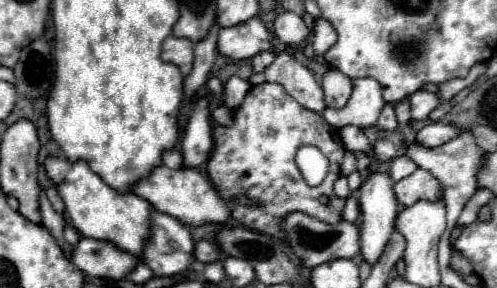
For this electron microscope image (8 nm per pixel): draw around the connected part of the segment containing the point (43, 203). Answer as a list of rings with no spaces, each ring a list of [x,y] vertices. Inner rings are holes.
[[[44,193],[40,195],[40,209],[42,209],[42,225],[52,233],[52,237],[56,237],[58,245],[62,247],[64,255],[68,257],[70,251],[72,251],[72,247],[70,247],[70,245],[64,241],[64,237],[62,237],[62,229],[64,229],[64,225],[66,225],[64,215],[52,209],[52,205],[50,205],[50,201],[46,199]]]

